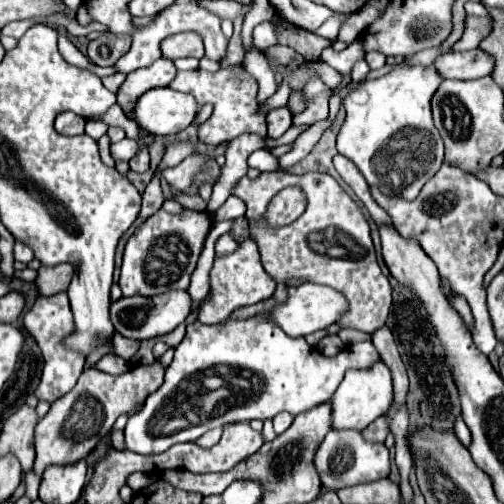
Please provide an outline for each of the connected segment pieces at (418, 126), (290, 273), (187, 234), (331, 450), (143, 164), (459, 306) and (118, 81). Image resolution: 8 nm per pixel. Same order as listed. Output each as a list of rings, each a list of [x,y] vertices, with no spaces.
[[[409,59],[401,61],[399,65],[393,65],[393,69],[383,77],[359,83],[357,87],[349,89],[347,95],[343,95],[345,87],[329,89],[323,81],[317,79],[313,79],[305,87],[305,93],[307,93],[307,103],[311,103],[319,93],[329,93],[329,97],[337,93],[341,97],[341,105],[347,111],[347,121],[353,121],[353,124],[346,124],[346,130],[339,131],[337,151],[357,165],[357,169],[363,173],[369,185],[379,185],[383,193],[395,193],[411,199],[419,195],[421,187],[439,171],[443,163],[443,139],[435,129],[431,117],[431,97],[443,83],[443,77],[435,69],[435,65],[409,65],[407,61]]]
[[[281,171],[261,173],[259,179],[255,181],[251,181],[249,177],[239,181],[239,185],[233,189],[233,195],[245,201],[247,217],[251,219],[259,217],[259,213],[263,213],[271,197],[289,185],[299,185],[301,189],[305,189],[307,211],[287,227],[255,231],[263,269],[275,279],[275,283],[287,285],[287,281],[291,279],[301,279],[307,283],[311,281],[333,287],[349,303],[347,311],[337,321],[337,325],[341,329],[357,329],[363,333],[373,333],[387,319],[391,307],[391,285],[377,263],[373,241],[369,235],[369,225],[363,213],[331,175],[325,173],[289,175]]]
[[[159,209],[155,215],[151,215],[127,241],[119,277],[123,297],[133,295],[155,297],[161,293],[187,289],[209,229],[211,229],[209,215],[199,211],[187,211],[185,215],[179,217]]]
[[[331,429],[315,453],[315,467],[321,483],[327,489],[339,491],[343,487],[379,481],[389,475],[389,449],[383,443],[367,441],[357,429]]]
[[[137,139],[137,141],[139,141],[139,145],[141,145],[141,149],[139,149],[137,155],[129,161],[129,165],[131,165],[131,171],[143,173],[143,171],[149,169],[149,151],[147,151],[147,145],[143,143],[143,139]]]
[[[455,295],[455,297],[451,297],[451,303],[453,303],[455,311],[457,311],[457,313],[463,317],[465,327],[467,327],[469,331],[473,331],[473,315],[471,315],[471,309],[469,309],[467,301],[465,301],[461,295]]]
[[[115,73],[115,75],[105,77],[105,79],[101,79],[101,81],[103,81],[103,85],[105,85],[109,91],[117,93],[117,91],[119,91],[119,87],[123,85],[123,81],[125,81],[125,79],[127,79],[127,75],[125,75],[125,73]]]

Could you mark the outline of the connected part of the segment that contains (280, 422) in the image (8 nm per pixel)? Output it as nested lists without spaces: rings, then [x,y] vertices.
[[[279,413],[275,419],[273,419],[273,425],[275,425],[275,433],[283,433],[289,429],[289,425],[293,423],[293,415],[291,413]]]

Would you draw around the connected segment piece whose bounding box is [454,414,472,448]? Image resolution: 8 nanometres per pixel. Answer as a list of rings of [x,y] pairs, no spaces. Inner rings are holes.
[[[460,415],[457,416],[456,422],[455,422],[455,434],[459,438],[460,442],[465,446],[469,447],[471,444],[471,433],[466,426],[466,424],[463,421],[463,418]]]

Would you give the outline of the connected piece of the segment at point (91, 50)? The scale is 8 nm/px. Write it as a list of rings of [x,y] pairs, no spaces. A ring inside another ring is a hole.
[[[127,35],[99,37],[99,39],[95,39],[95,41],[89,43],[87,57],[95,65],[101,65],[101,67],[115,65],[115,61],[127,53],[129,45],[131,45],[131,37],[127,37]]]

